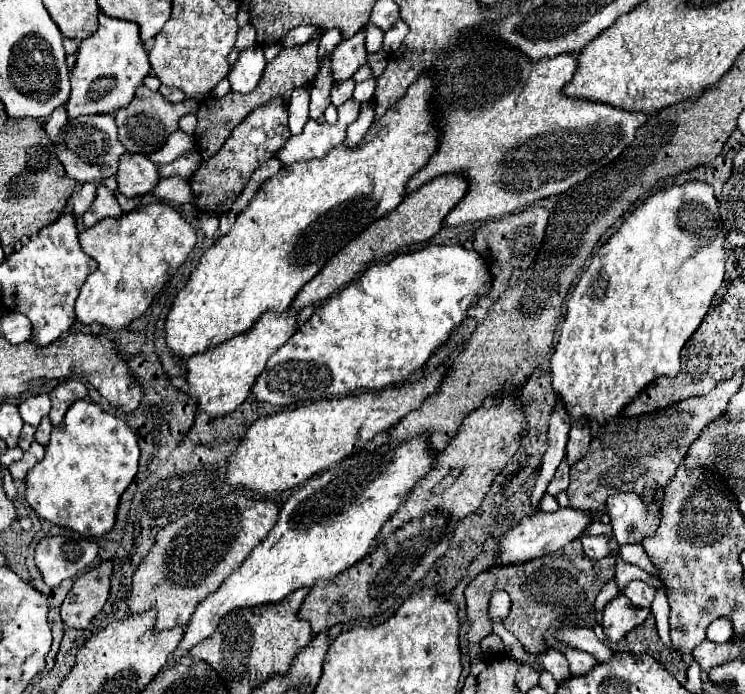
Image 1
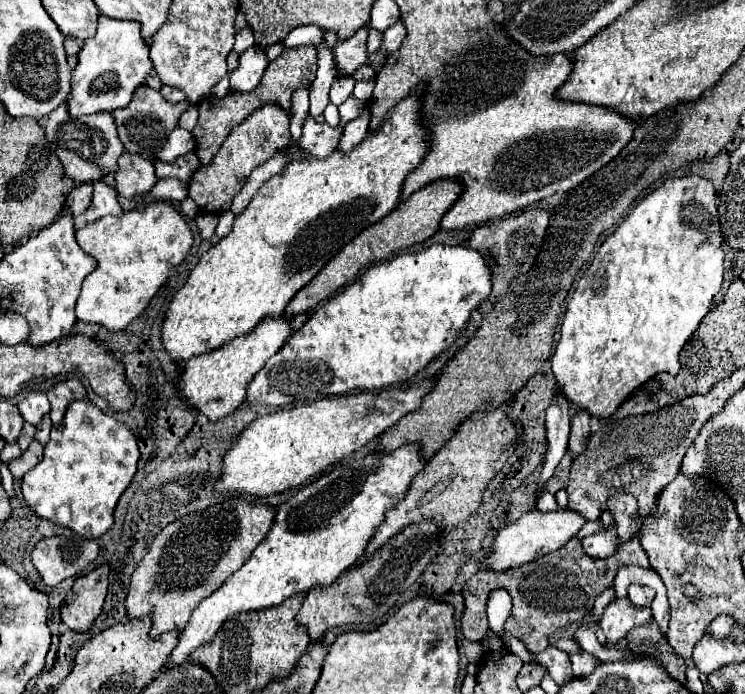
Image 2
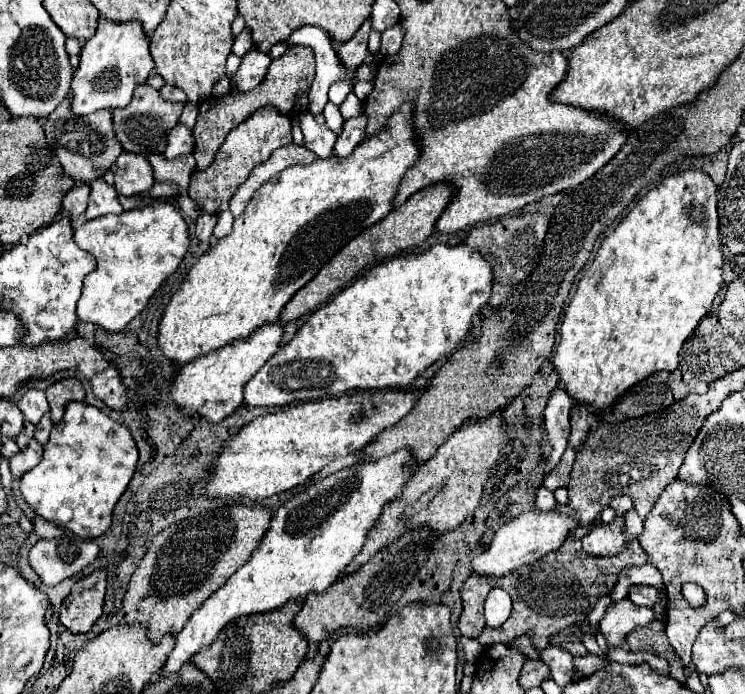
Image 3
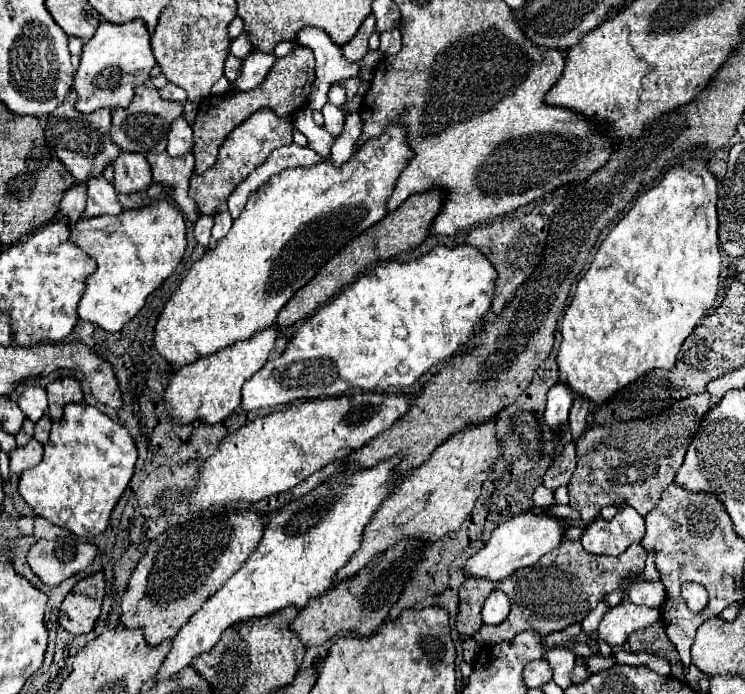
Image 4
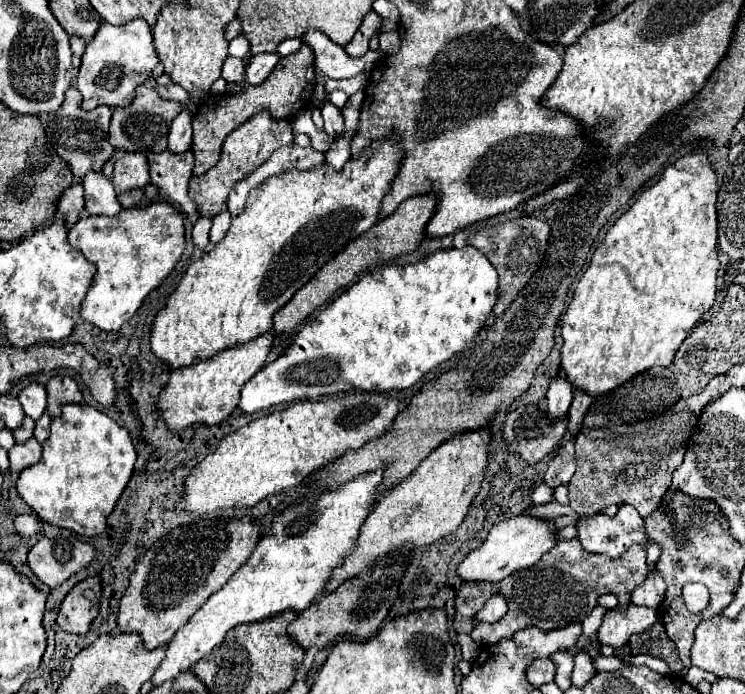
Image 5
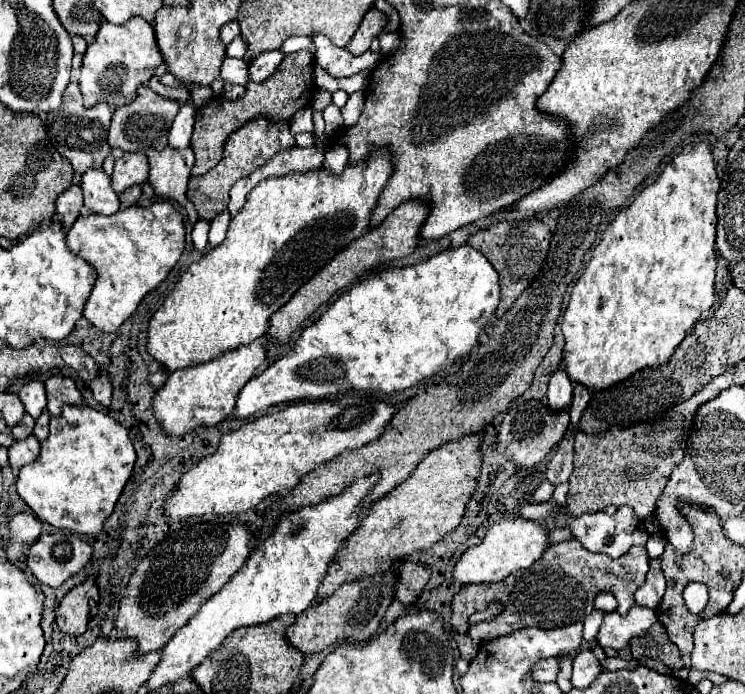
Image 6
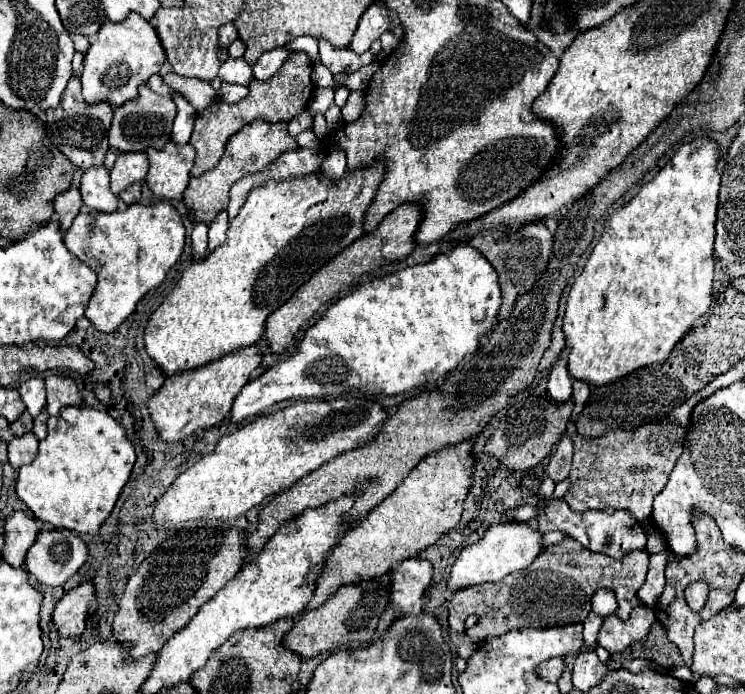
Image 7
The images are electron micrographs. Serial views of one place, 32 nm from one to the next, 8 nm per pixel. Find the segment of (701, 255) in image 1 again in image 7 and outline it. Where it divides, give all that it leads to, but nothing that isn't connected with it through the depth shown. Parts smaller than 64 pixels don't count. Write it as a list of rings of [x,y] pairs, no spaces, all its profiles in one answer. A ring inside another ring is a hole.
[[[706,136],[706,138],[696,138],[694,142],[682,144],[680,150],[666,162],[666,166],[660,168],[656,178],[642,184],[636,198],[632,198],[628,204],[622,204],[618,210],[614,210],[606,218],[600,240],[594,246],[592,254],[588,256],[584,270],[574,280],[574,284],[570,288],[570,294],[568,294],[568,306],[566,306],[562,330],[566,334],[566,344],[570,348],[568,370],[570,370],[572,378],[578,378],[578,380],[584,380],[588,384],[600,386],[600,384],[608,384],[616,378],[622,378],[636,368],[642,368],[642,366],[648,366],[648,364],[654,364],[654,362],[664,362],[668,358],[668,354],[672,352],[672,348],[680,342],[680,338],[710,308],[710,304],[712,304],[712,272],[714,272],[712,248],[714,248],[714,236],[716,236],[714,226],[716,226],[716,206],[718,206],[718,190],[720,190],[718,162],[720,162],[720,146],[718,146],[716,140]]]

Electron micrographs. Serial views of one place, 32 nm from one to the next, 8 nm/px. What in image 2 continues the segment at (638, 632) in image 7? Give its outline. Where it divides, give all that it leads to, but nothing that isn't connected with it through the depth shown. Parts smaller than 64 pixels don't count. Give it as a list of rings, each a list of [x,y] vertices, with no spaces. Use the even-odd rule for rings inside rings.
[[[620,598],[608,604],[606,612],[602,614],[600,628],[610,644],[618,644],[634,626],[642,626],[652,620],[650,608],[634,606],[628,598]]]

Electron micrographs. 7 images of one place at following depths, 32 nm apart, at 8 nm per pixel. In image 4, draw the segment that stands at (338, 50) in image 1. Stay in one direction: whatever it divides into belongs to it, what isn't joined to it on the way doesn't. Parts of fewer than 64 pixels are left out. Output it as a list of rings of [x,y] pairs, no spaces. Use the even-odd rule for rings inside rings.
[[[370,14],[370,16],[362,22],[362,26],[358,28],[356,36],[354,36],[348,44],[344,44],[344,46],[342,46],[344,56],[346,56],[348,60],[360,60],[360,58],[366,54],[368,38],[370,38],[370,34],[372,34],[374,30],[376,30],[376,16],[374,16],[374,14]]]

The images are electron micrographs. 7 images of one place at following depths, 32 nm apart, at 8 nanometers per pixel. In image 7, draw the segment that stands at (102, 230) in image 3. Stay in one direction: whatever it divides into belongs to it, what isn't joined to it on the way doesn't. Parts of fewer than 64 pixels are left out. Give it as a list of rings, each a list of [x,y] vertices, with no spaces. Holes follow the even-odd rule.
[[[168,202],[150,206],[132,204],[122,212],[82,210],[66,232],[64,246],[98,274],[86,318],[100,332],[112,332],[132,314],[146,292],[162,284],[166,272],[180,258],[184,248],[184,224],[178,210]]]

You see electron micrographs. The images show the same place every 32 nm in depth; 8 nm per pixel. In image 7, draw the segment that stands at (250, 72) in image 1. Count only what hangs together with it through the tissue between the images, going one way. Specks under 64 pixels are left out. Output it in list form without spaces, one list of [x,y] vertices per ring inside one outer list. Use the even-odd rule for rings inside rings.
[[[282,46],[282,48],[274,48],[270,52],[264,52],[264,56],[258,60],[258,64],[252,68],[254,70],[254,78],[256,80],[268,80],[272,74],[276,74],[284,62],[292,56],[292,50]]]

